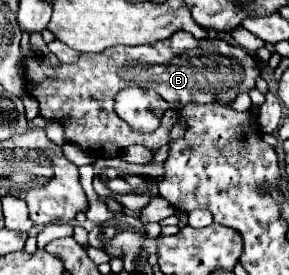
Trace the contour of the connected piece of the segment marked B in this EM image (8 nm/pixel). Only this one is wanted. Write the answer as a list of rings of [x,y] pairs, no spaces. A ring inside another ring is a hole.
[[[177,31],[169,39],[141,45],[141,47],[109,47],[101,55],[81,55],[77,63],[65,67],[45,67],[41,77],[37,65],[49,65],[37,55],[23,55],[23,67],[27,73],[29,95],[39,101],[41,115],[47,119],[65,121],[65,139],[89,151],[99,151],[107,157],[117,157],[129,145],[143,145],[157,151],[167,143],[171,127],[177,123],[175,103],[231,103],[239,93],[255,87],[259,67],[255,57],[245,49],[233,47],[221,39],[193,39],[185,31]],[[139,85],[143,89],[155,89],[165,101],[173,103],[163,115],[159,129],[153,133],[133,131],[113,111],[113,99],[119,89]]]

